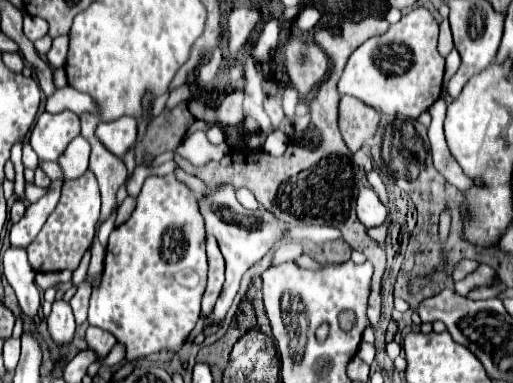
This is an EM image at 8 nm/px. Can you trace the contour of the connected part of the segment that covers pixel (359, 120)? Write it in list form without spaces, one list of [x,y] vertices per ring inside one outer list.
[[[342,96],[340,132],[350,152],[358,152],[366,140],[374,138],[378,126],[380,126],[380,110],[352,96]]]

